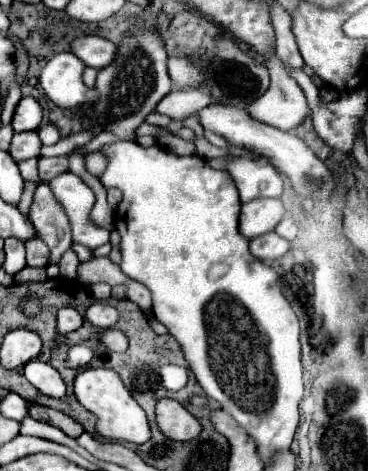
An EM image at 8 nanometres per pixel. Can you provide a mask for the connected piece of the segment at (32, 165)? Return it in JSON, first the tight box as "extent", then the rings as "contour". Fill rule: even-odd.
{"extent":[18,158,39,183],"contour":[[[38,158],[24,160],[24,162],[20,162],[18,166],[20,166],[20,173],[24,181],[39,183]]]}

